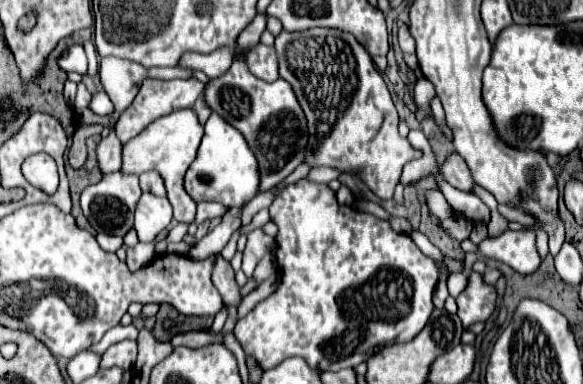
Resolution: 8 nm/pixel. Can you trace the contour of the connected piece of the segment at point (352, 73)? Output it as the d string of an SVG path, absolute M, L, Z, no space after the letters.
M311 28L305 32L283 30L279 36L275 36L273 48L279 60L279 76L291 84L307 118L309 144L305 164L311 168L329 166L339 172L351 172L359 176L377 198L389 200L393 196L393 188L399 184L403 164L419 158L421 152L411 148L411 144L399 136L397 110L393 106L387 84L371 62L367 50L355 40L353 34L345 34L333 28Z

